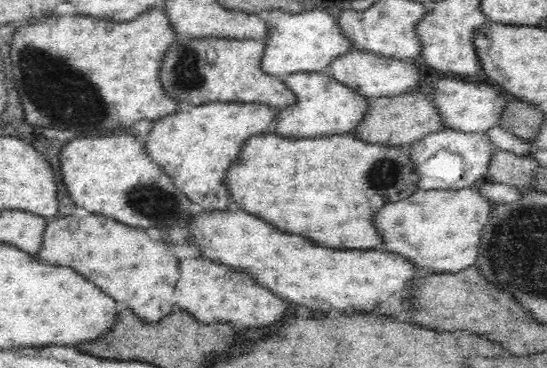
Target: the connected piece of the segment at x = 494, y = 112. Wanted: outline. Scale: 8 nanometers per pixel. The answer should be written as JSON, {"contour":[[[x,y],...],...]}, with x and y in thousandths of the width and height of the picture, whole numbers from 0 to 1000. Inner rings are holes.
{"contour":[[[803,212],[782,264],[795,283],[806,323],[806,351],[828,351],[845,359],[887,359],[914,334],[914,310],[927,274],[920,255],[896,223],[846,223],[821,212]]]}

